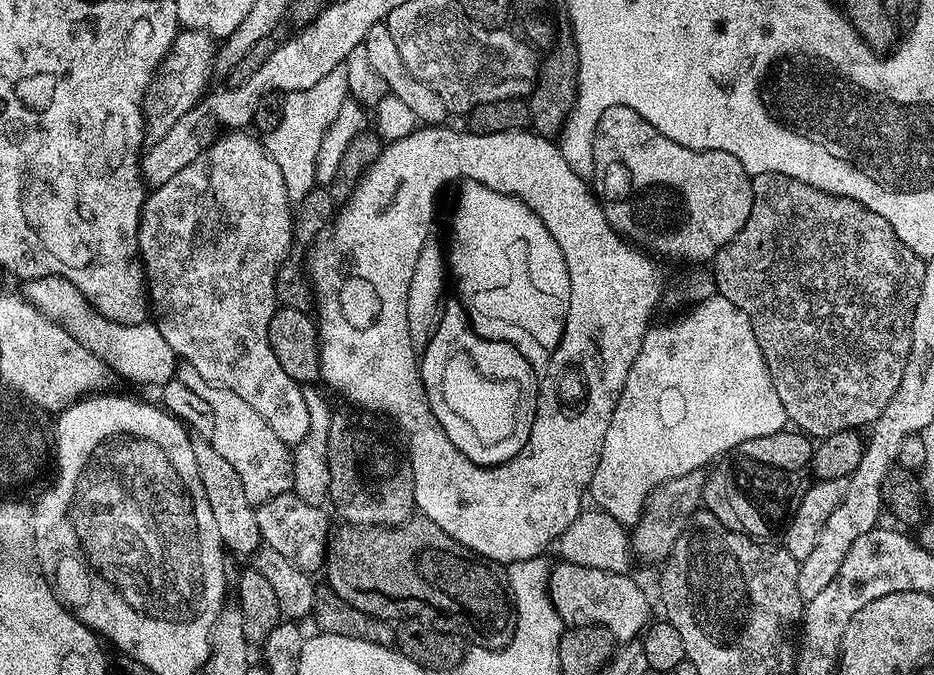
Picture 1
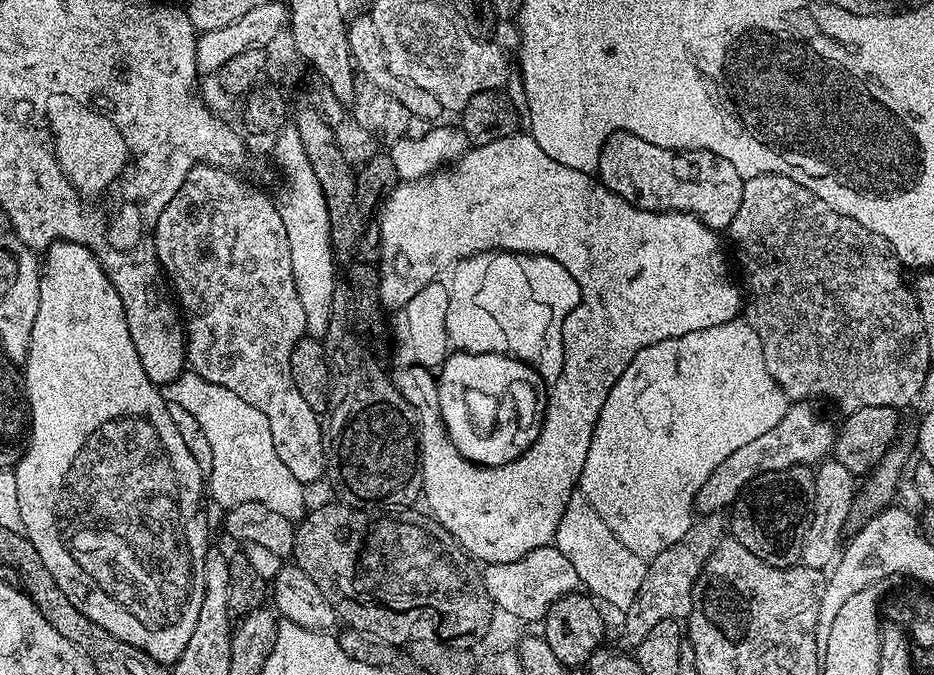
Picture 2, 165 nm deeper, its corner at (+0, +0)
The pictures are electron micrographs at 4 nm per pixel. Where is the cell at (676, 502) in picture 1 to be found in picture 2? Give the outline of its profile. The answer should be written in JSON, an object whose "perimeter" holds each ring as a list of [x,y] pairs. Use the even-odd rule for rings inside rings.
{"perimeter":[[[808,402],[793,403],[774,430],[766,430],[766,434],[754,438],[754,442],[746,442],[746,446],[734,450],[734,454],[706,478],[706,486],[696,495],[696,508],[704,514],[722,512],[727,504],[735,502],[739,492],[741,495],[762,474],[786,470],[795,464],[819,465],[833,451],[838,428],[816,408],[819,407]]]}

